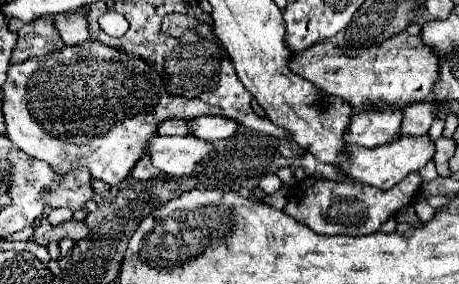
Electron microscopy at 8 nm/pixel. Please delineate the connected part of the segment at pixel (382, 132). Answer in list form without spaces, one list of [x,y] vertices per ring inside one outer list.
[[[400,110],[358,112],[352,116],[346,140],[350,144],[374,148],[374,146],[396,140],[400,136],[400,126],[402,126]]]

